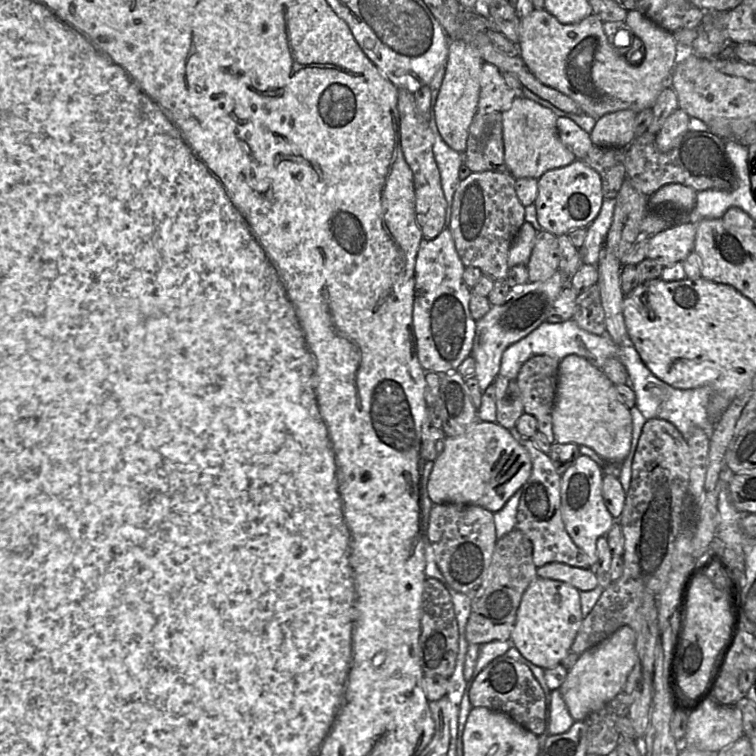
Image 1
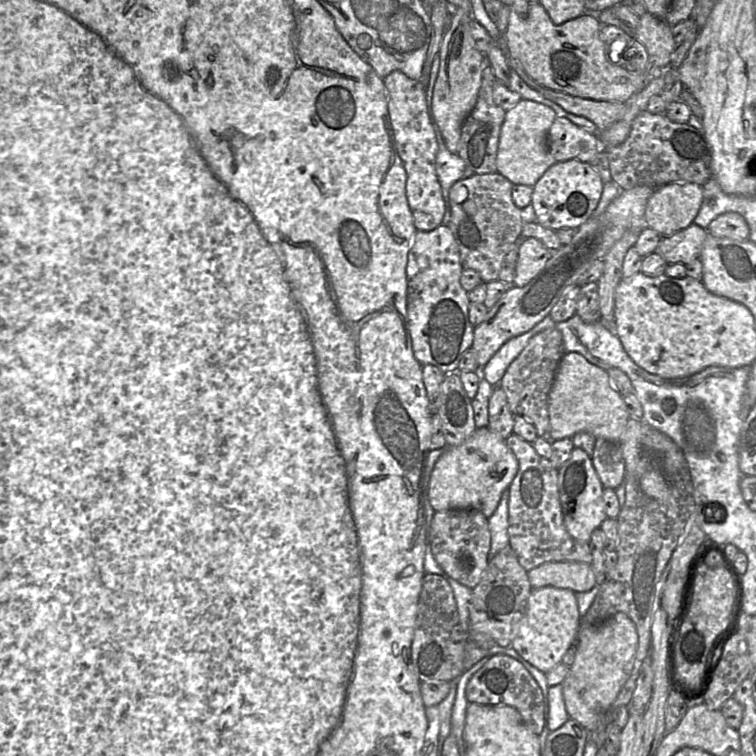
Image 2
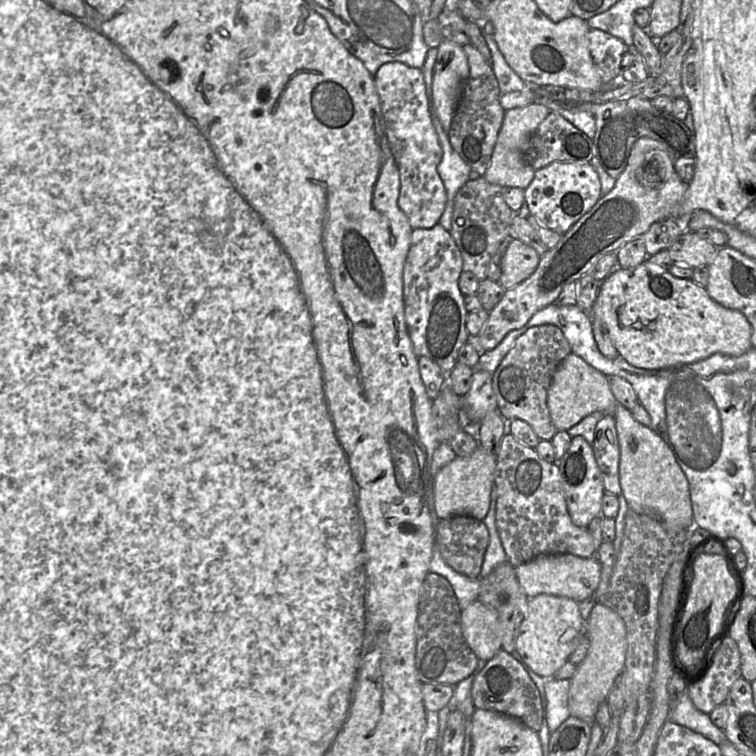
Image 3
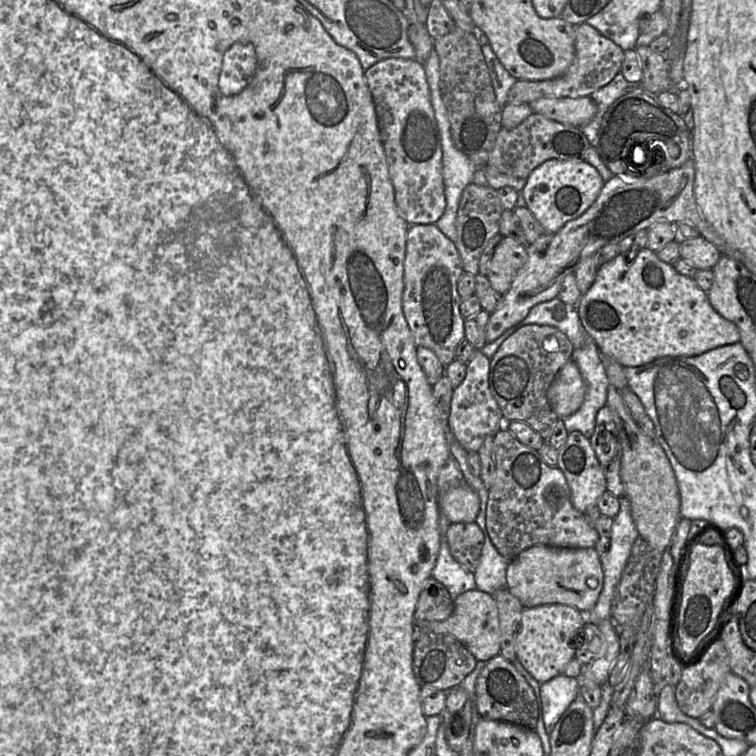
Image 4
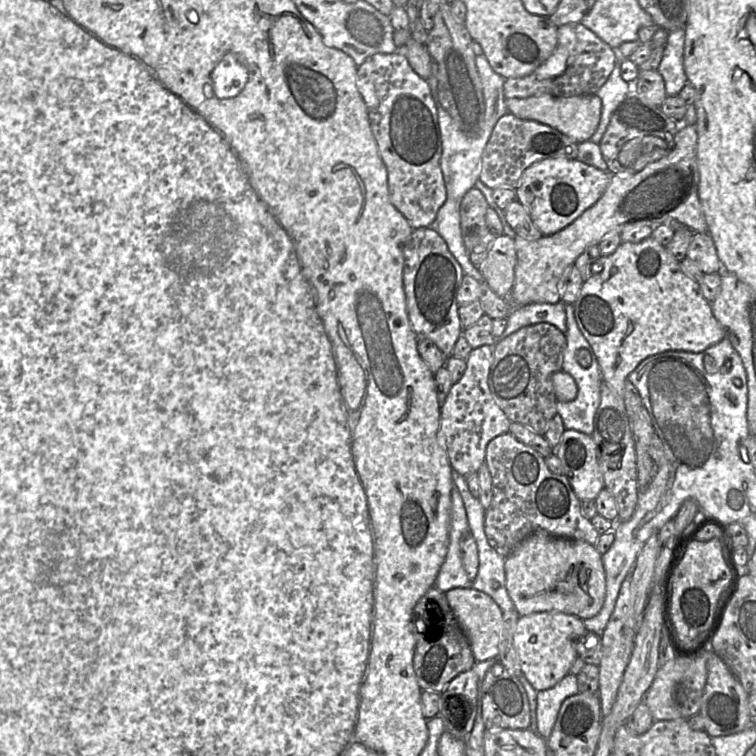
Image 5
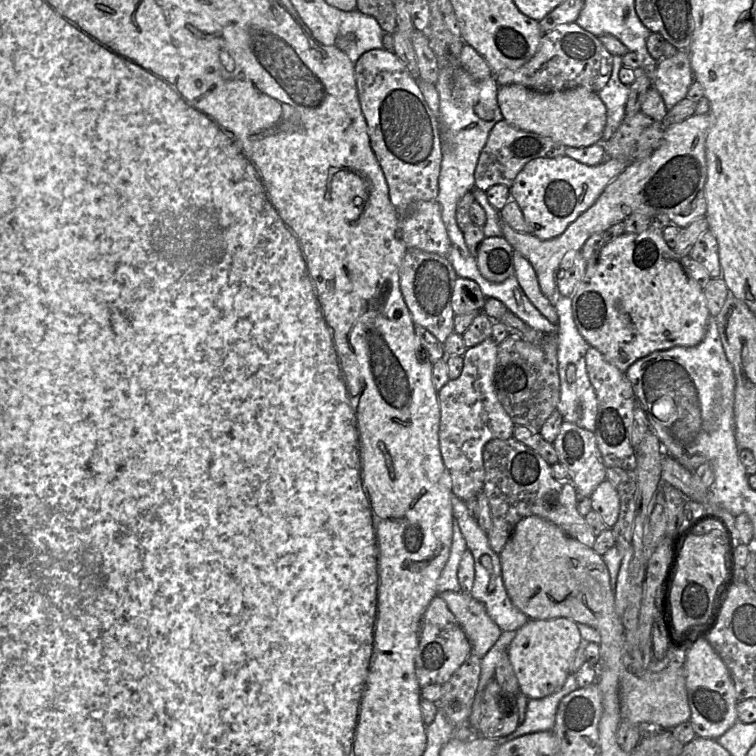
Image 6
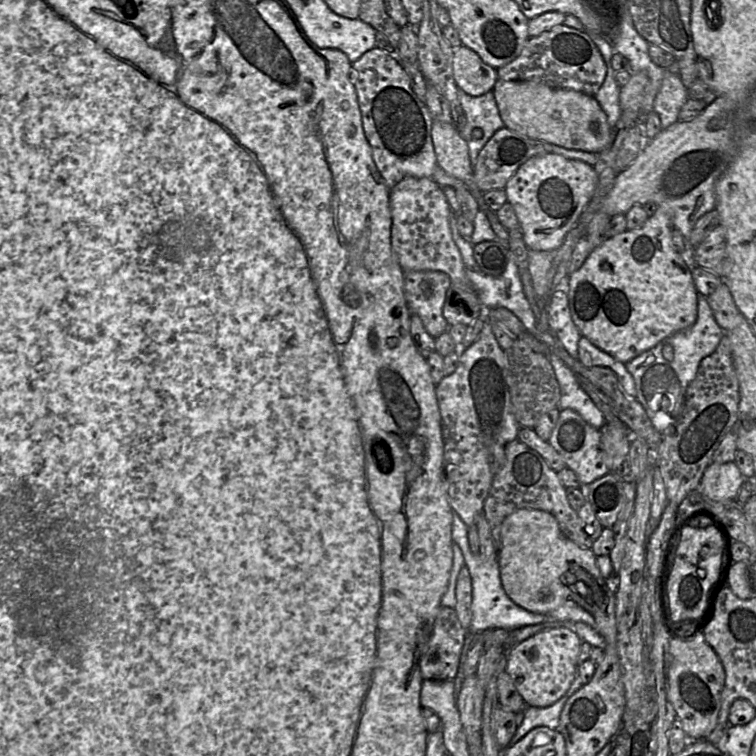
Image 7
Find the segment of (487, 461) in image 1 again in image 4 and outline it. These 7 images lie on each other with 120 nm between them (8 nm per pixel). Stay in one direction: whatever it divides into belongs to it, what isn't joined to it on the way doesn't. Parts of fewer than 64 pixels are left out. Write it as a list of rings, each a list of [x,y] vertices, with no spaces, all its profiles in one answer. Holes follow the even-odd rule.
[[[462,481],[440,496],[440,509],[450,524],[475,522],[480,510],[478,494]]]

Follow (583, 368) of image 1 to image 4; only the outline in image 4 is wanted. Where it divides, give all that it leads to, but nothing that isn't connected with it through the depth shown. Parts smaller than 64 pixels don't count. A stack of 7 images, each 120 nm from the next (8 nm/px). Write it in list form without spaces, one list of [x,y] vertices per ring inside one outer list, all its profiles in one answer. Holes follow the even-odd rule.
[[[570,359],[557,373],[547,391],[548,402],[559,419],[574,414],[582,405],[586,385],[577,364]]]

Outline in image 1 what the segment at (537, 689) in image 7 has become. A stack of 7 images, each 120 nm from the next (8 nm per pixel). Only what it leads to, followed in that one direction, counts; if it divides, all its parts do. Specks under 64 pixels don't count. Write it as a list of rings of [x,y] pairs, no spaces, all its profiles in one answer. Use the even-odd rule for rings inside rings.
[[[536,577],[523,593],[510,640],[536,666],[554,668],[571,651],[583,619],[578,589],[562,581]]]

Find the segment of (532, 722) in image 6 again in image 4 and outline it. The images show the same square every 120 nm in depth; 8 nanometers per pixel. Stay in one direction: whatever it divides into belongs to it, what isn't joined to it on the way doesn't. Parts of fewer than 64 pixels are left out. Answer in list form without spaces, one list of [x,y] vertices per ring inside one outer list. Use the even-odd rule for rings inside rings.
[[[560,674],[541,684],[540,697],[545,730],[552,732],[561,715],[578,697],[578,681],[575,677]]]

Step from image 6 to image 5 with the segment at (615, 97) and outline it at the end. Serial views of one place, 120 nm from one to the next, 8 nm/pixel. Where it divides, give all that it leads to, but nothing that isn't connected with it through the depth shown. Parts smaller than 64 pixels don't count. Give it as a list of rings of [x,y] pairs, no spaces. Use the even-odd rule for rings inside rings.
[[[617,49],[616,63],[606,82],[596,92],[602,103],[601,118],[595,133],[589,139],[591,142],[599,144],[601,141],[613,112],[629,95],[629,84],[620,74],[620,67],[626,57],[622,56]]]

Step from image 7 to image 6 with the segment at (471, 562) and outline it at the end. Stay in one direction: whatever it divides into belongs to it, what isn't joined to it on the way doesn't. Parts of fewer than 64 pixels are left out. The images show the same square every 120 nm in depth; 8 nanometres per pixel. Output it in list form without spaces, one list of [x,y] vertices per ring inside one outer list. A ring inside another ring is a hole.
[[[452,494],[451,504],[454,520],[465,539],[467,549],[474,558],[474,582],[469,594],[485,606],[488,615],[502,632],[517,631],[530,619],[511,602],[507,594],[499,554],[491,549],[486,533],[480,528],[477,520],[469,514],[466,502]]]

